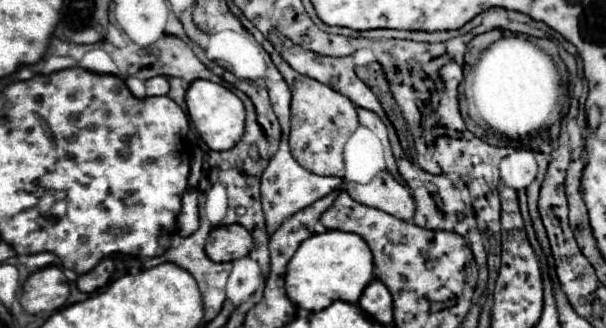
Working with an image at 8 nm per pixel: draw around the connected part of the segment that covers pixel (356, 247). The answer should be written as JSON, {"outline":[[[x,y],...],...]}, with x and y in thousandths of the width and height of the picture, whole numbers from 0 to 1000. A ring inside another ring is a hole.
{"outline":[[[535,704],[508,723],[479,790],[472,814],[472,899],[505,948],[531,948],[554,912],[591,924],[591,905],[614,851],[617,808],[604,735],[587,710]]]}

